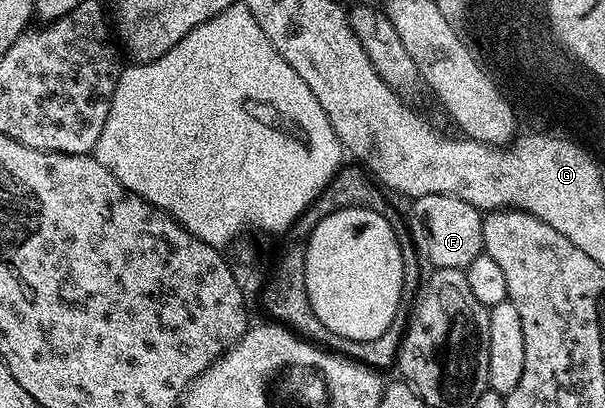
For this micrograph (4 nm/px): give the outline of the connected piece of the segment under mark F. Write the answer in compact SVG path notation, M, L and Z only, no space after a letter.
M427 195L411 200L408 215L406 211L406 229L412 235L416 253L421 260L437 267L459 267L470 265L474 257L484 250L482 241L482 212L474 205L466 205L458 197L449 195Z

